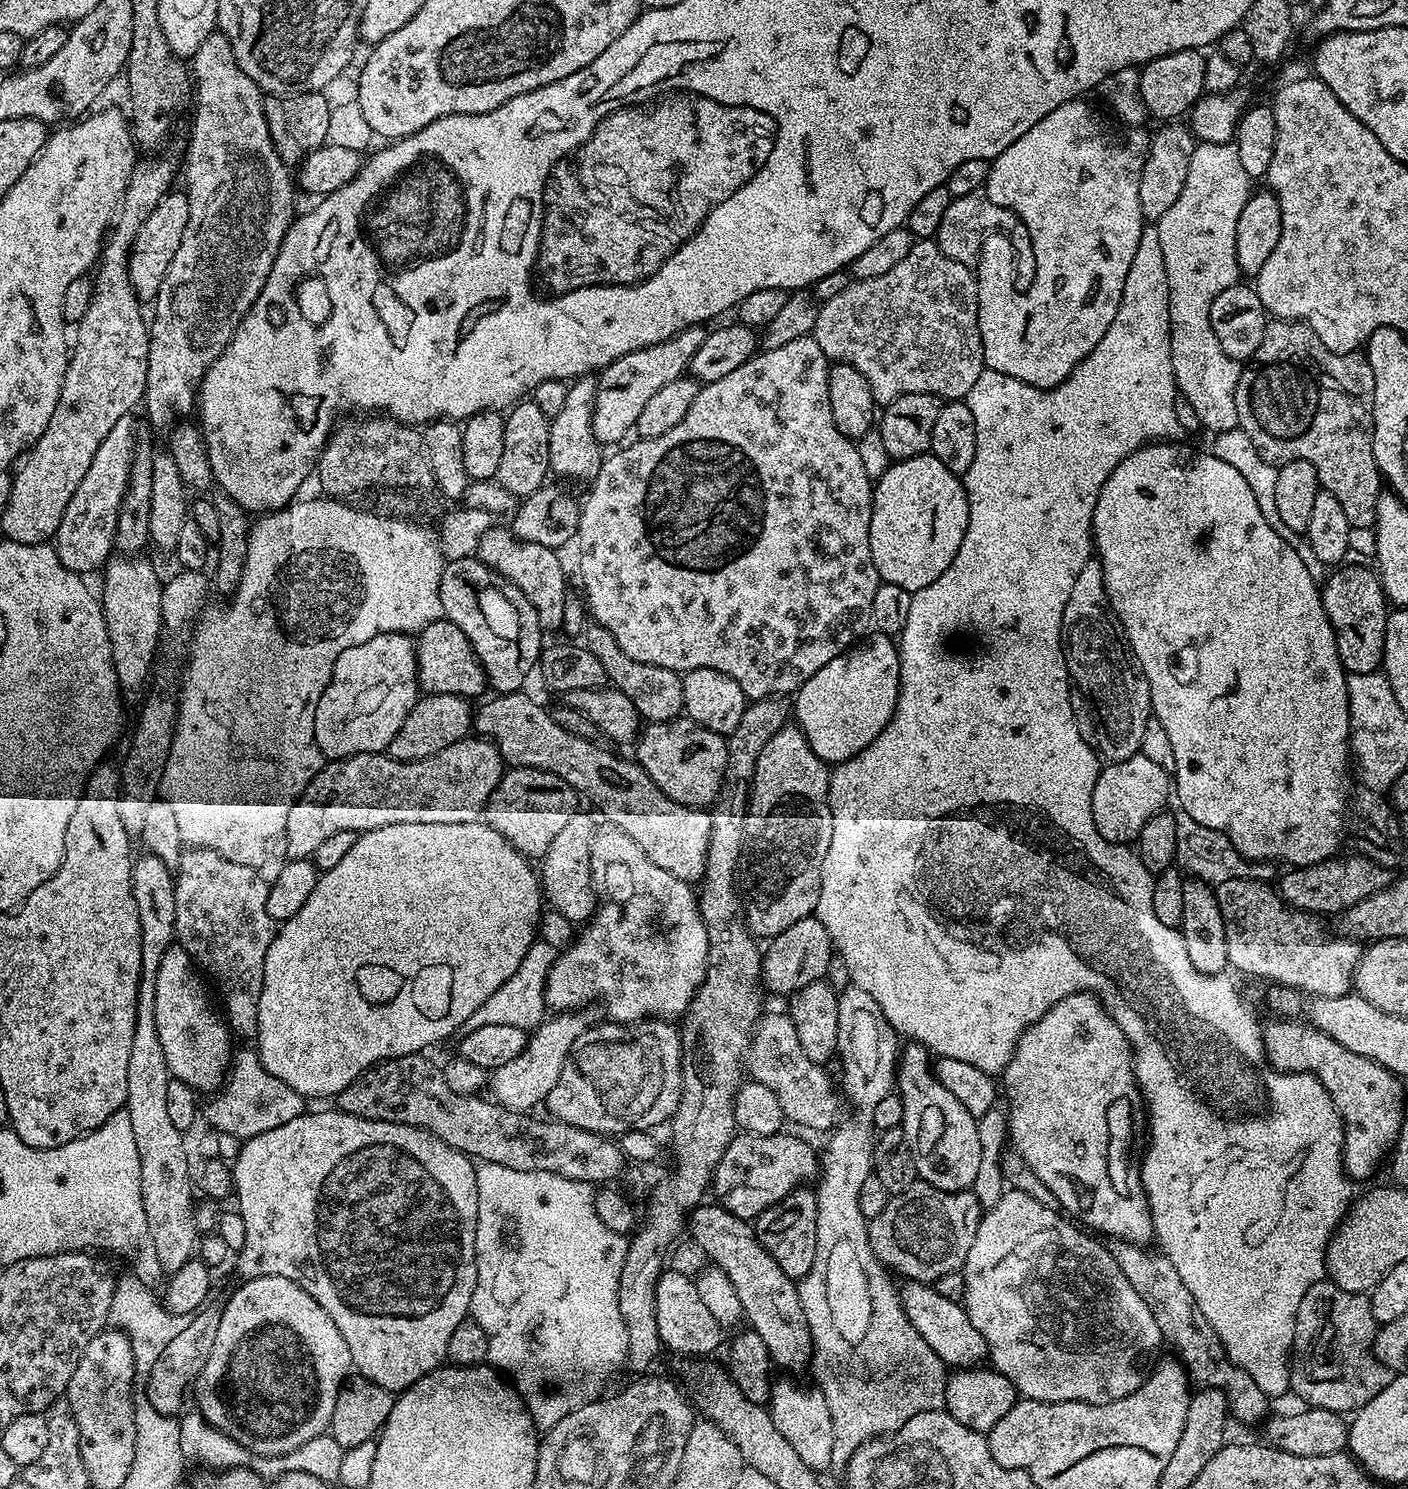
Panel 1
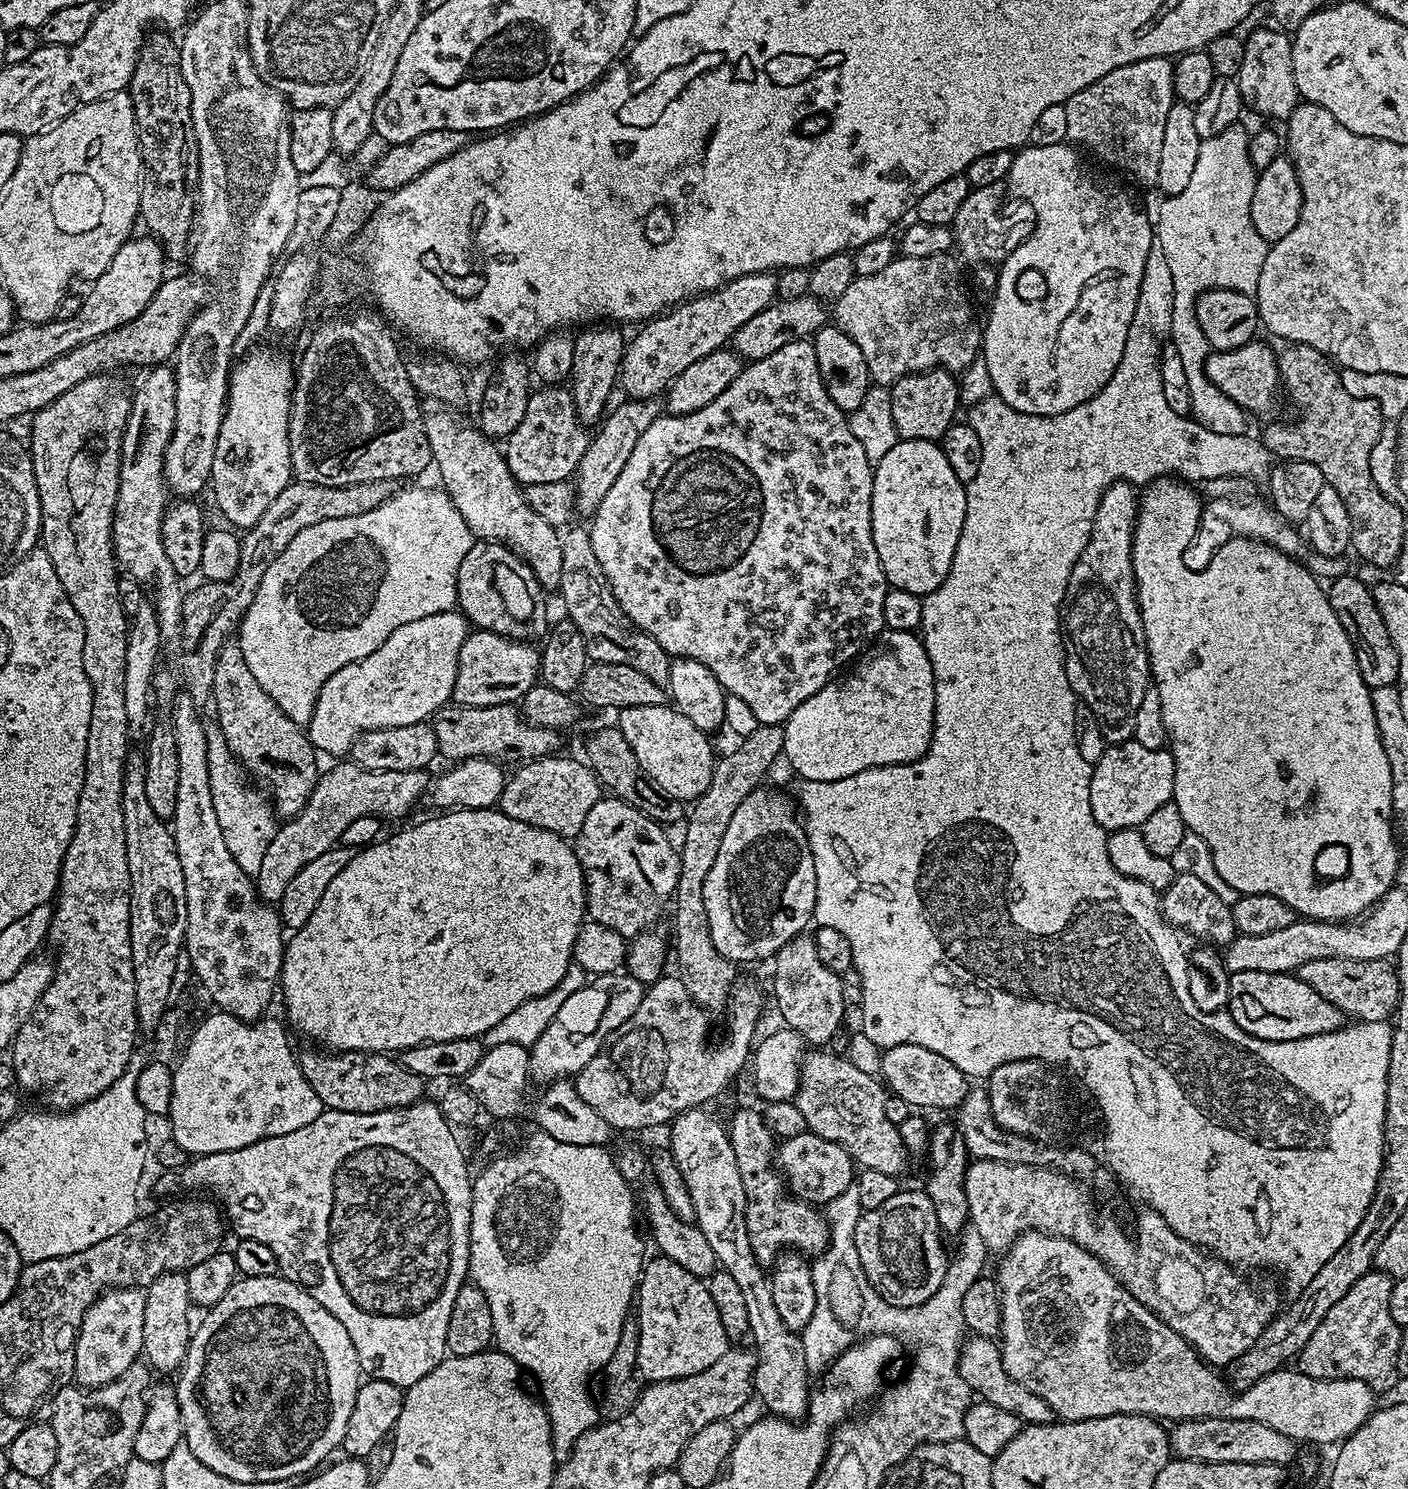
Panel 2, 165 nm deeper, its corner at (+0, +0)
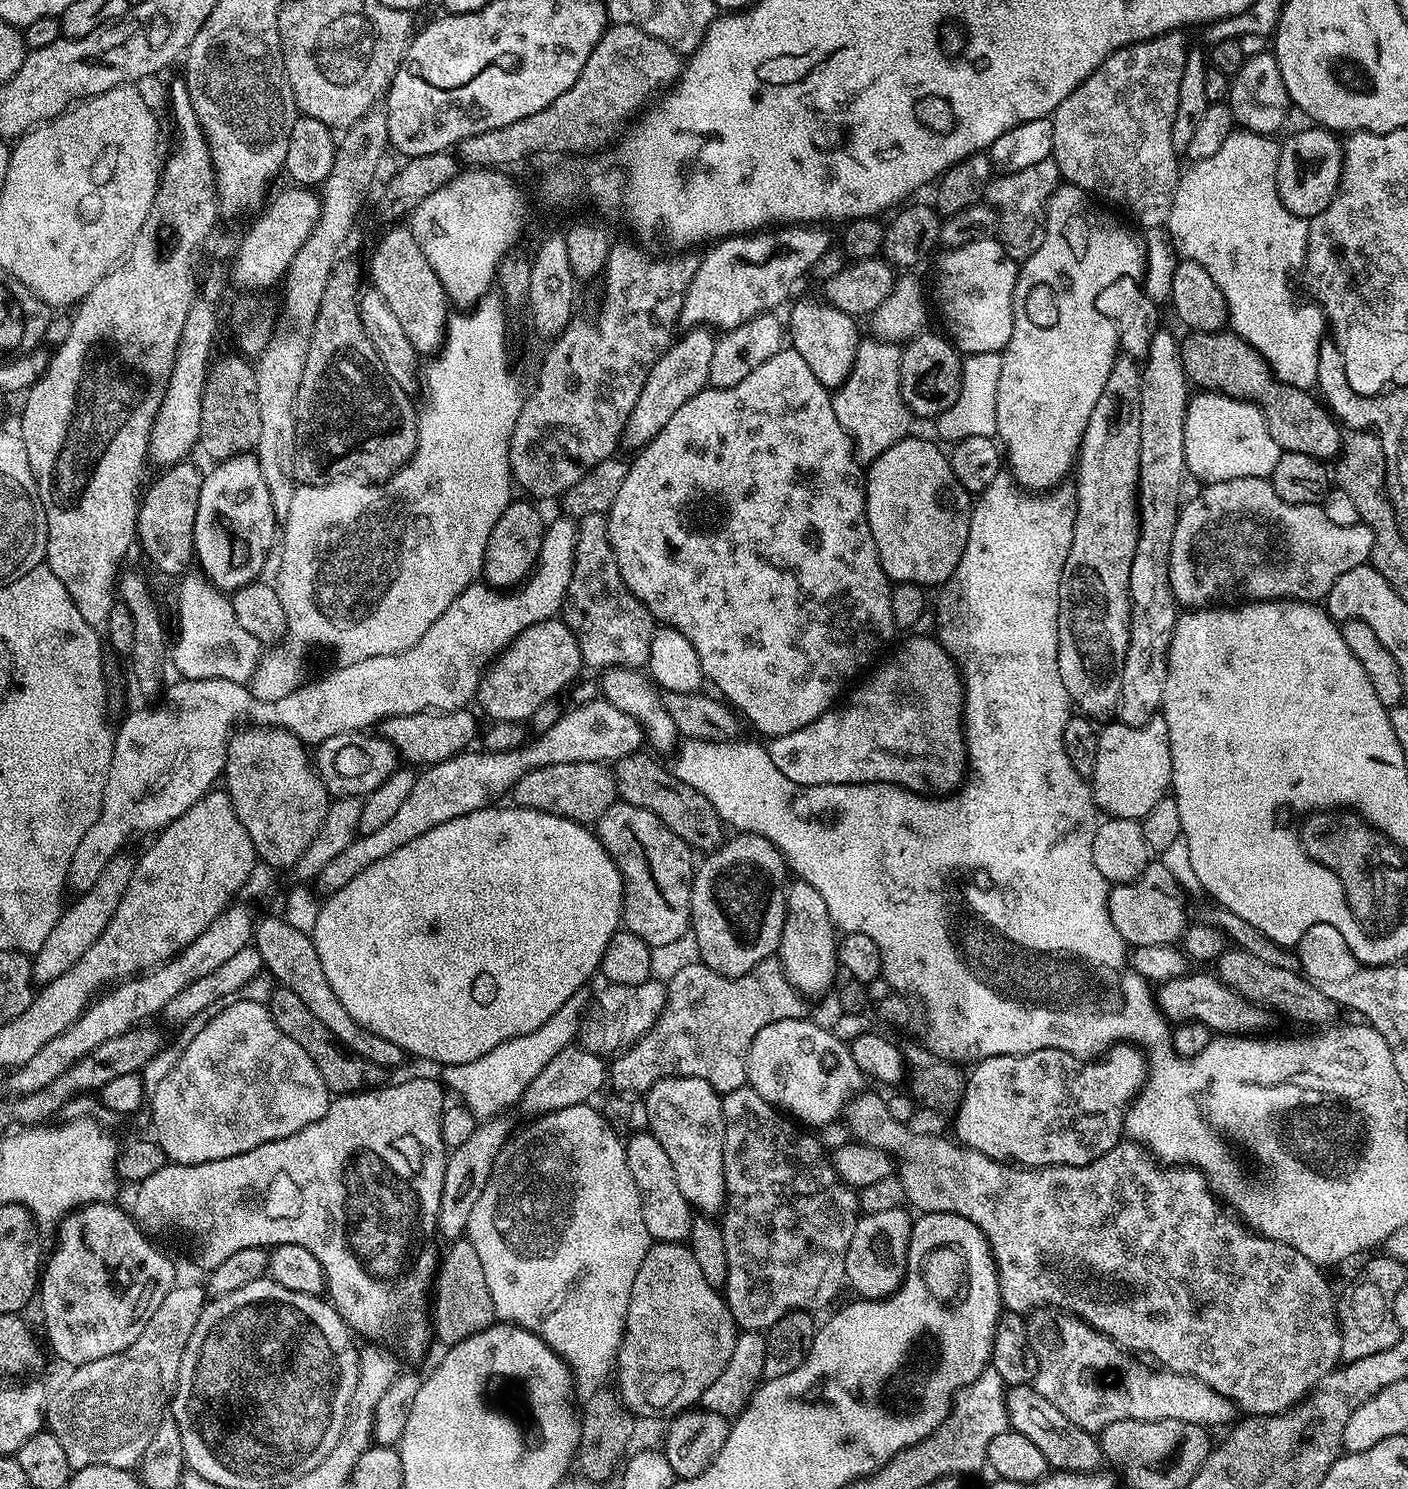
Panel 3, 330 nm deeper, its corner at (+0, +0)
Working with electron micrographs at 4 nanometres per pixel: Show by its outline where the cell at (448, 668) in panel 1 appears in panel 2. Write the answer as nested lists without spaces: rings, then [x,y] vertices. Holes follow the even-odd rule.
[[[469,631],[458,654],[458,674],[454,678],[452,700],[460,706],[516,704],[538,682],[540,648],[535,643],[507,640],[493,632]]]

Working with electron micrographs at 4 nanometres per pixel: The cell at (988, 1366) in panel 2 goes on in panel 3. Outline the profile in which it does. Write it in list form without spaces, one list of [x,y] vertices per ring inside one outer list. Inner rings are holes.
[[[1030,1384],[1011,1387],[1006,1394],[1009,1427],[1023,1434],[1042,1451],[1049,1467],[1055,1471],[1093,1473],[1103,1463],[1103,1452],[1097,1437],[1077,1426],[1058,1406],[1043,1398]]]

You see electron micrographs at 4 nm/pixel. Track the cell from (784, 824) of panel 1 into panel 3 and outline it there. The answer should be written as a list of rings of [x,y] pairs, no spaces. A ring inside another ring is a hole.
[[[741,832],[733,837],[733,840],[732,837],[725,839],[715,852],[705,855],[704,865],[695,869],[692,878],[690,931],[697,936],[699,963],[723,976],[744,976],[758,962],[779,949],[786,914],[786,881],[790,869],[784,854],[766,838],[749,832]]]

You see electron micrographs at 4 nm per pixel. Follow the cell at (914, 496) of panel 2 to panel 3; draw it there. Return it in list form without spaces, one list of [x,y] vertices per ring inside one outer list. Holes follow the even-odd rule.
[[[912,439],[890,446],[867,469],[868,521],[889,581],[943,586],[966,550],[974,504],[954,478],[948,456],[928,440]]]

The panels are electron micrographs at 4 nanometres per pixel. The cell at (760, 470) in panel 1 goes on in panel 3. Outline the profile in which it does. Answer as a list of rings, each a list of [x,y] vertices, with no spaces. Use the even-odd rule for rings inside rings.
[[[785,346],[780,349],[778,354],[774,354],[774,358],[766,358],[766,362],[762,362],[762,366],[750,370],[750,374],[746,374],[746,378],[742,378],[742,382],[738,382],[738,386],[730,386],[729,388],[713,388],[709,386],[703,388],[698,394],[694,394],[694,398],[690,398],[690,402],[686,402],[686,406],[678,406],[678,410],[674,410],[674,415],[670,417],[670,422],[666,422],[666,426],[662,426],[662,430],[658,430],[656,437],[649,441],[645,448],[639,449],[633,456],[636,457],[630,460],[628,464],[626,482],[622,482],[622,487],[618,490],[618,498],[614,498],[614,506],[606,513],[610,546],[614,550],[614,558],[618,558],[618,570],[622,574],[626,586],[643,602],[646,610],[650,610],[653,620],[686,634],[690,646],[694,646],[694,650],[698,650],[698,662],[702,662],[705,681],[711,682],[713,680],[717,688],[715,691],[727,703],[731,704],[747,723],[749,720],[762,735],[768,736],[767,738],[775,738],[786,734],[794,734],[794,730],[802,730],[802,726],[810,726],[810,722],[817,720],[822,713],[829,711],[841,699],[841,697],[839,698],[840,691],[844,687],[847,689],[853,683],[851,680],[883,650],[884,643],[891,638],[892,632],[895,633],[897,631],[894,614],[890,610],[892,584],[888,575],[884,572],[884,567],[880,565],[880,555],[876,549],[876,543],[872,537],[870,522],[868,521],[866,472],[856,460],[851,438],[846,434],[846,430],[842,430],[842,426],[834,414],[834,406],[832,405],[829,389],[824,388],[822,382],[818,382],[818,378],[814,378],[810,366],[806,366],[806,361],[802,359],[802,354],[798,354],[790,346]]]

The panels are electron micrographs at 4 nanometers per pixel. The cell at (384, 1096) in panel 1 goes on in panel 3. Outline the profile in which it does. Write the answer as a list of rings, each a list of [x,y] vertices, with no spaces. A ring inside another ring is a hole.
[[[279,986],[273,989],[268,1000],[266,999],[266,1007],[270,1018],[274,1018],[274,1026],[278,1026],[282,1034],[294,1038],[294,1042],[298,1042],[298,1046],[302,1046],[302,1050],[310,1054],[314,1066],[318,1066],[318,1074],[322,1074],[326,1082],[329,1093],[351,1094],[365,1091],[369,1086],[380,1086],[385,1083],[385,1069],[374,1066],[374,1062],[366,1062],[366,1058],[337,1044],[334,1034],[330,1034],[330,1030],[326,1030],[326,1026],[322,1026],[322,1022],[318,1022],[314,1014],[310,1014],[310,1009],[302,1003],[298,994],[294,994],[294,990],[286,990]]]

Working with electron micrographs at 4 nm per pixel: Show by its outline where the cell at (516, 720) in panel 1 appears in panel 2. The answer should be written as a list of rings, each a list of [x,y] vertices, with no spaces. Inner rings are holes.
[[[516,704],[498,706],[445,706],[430,720],[436,739],[436,750],[448,762],[461,760],[516,760],[527,762],[543,756],[555,756],[561,751],[561,733],[554,728],[534,726],[524,721]]]

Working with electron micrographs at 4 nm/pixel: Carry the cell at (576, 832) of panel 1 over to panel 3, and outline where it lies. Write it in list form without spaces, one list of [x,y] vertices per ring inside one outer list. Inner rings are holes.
[[[623,802],[612,804],[610,810],[606,810],[606,814],[602,814],[602,818],[596,821],[594,831],[624,879],[623,927],[637,935],[651,949],[669,945],[670,942],[677,941],[690,931],[694,875],[693,849],[689,848],[686,842],[682,842],[682,838],[678,838],[674,830],[666,827],[657,816],[650,814],[650,810],[642,810],[642,806]]]

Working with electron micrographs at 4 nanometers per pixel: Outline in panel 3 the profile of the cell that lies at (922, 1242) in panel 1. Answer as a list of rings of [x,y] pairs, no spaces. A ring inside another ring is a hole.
[[[903,1207],[885,1210],[879,1214],[861,1215],[854,1226],[854,1238],[850,1238],[850,1250],[846,1250],[846,1266],[844,1275],[847,1283],[852,1284],[857,1297],[866,1300],[883,1300],[885,1296],[896,1291],[904,1280],[908,1266],[908,1238],[912,1233],[913,1217],[904,1213]]]

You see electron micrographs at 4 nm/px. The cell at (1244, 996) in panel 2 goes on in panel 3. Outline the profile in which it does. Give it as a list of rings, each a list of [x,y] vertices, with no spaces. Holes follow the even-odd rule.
[[[1194,972],[1165,980],[1155,989],[1156,1007],[1164,1013],[1165,1020],[1205,1024],[1216,1034],[1256,1034],[1259,1028],[1267,1026],[1269,1009],[1251,1004],[1245,996],[1238,995],[1215,974],[1207,976],[1204,972]]]

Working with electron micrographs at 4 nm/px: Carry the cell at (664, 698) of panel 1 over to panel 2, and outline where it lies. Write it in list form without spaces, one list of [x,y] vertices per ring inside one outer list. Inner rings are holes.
[[[569,527],[562,536],[562,578],[558,595],[564,599],[567,619],[572,620],[585,639],[589,661],[634,666],[634,670],[642,670],[650,682],[667,685],[672,665],[668,652],[662,650],[662,646],[658,646],[650,634],[636,628],[630,618],[626,618],[622,606],[618,606],[618,598],[614,598],[614,590],[606,574],[602,574],[602,565],[594,555],[588,528],[576,527]]]

